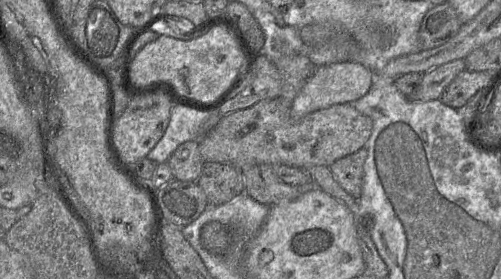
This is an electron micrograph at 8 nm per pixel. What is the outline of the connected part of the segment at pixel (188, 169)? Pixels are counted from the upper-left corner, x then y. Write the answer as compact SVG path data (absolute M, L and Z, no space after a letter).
M197 141L179 145L167 161L174 179L197 182L205 163Z

